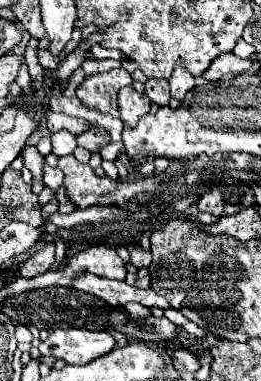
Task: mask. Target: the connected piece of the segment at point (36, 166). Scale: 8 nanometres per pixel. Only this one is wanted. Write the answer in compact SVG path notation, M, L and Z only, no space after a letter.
M26 145L22 149L22 157L24 157L24 163L26 167L32 171L34 177L42 177L42 163L44 163L44 157L38 153L38 149L34 145Z

